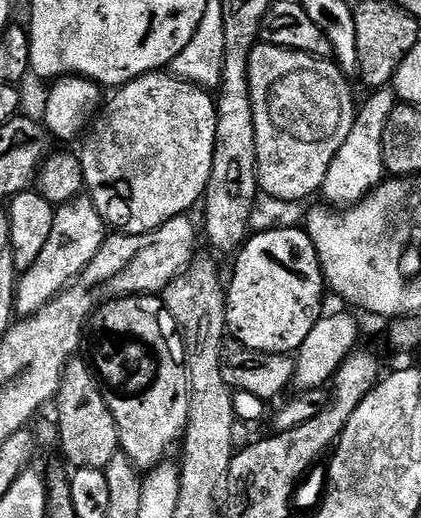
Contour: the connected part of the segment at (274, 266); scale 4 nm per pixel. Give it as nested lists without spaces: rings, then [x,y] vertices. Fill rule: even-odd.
[[[263,229],[261,232],[254,232],[247,237],[245,245],[238,250],[234,262],[234,275],[228,278],[228,289],[226,293],[226,325],[229,333],[234,333],[234,338],[239,347],[253,350],[259,354],[289,354],[293,355],[304,344],[308,332],[317,324],[318,319],[323,317],[322,310],[322,290],[324,291],[324,279],[322,277],[322,265],[318,262],[318,253],[314,247],[314,241],[310,239],[309,233],[305,229]]]

